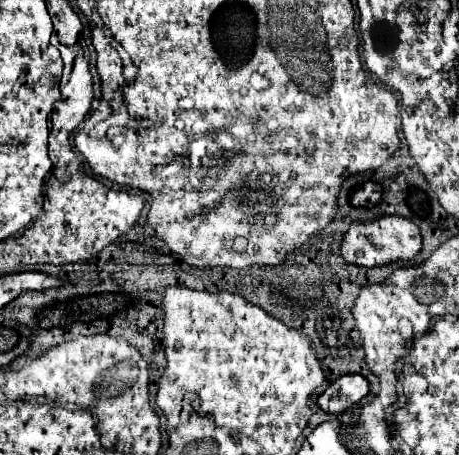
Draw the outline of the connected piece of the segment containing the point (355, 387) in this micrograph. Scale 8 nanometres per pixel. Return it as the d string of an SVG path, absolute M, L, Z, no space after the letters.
M343 375L331 383L317 403L325 413L343 413L349 407L357 405L365 395L369 395L369 381L361 375Z

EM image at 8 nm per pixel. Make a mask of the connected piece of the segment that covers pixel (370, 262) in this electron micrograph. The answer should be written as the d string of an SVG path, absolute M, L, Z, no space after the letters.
M381 217L371 223L351 225L341 245L341 255L345 257L345 261L361 267L389 265L399 259L411 261L419 251L421 251L421 231L413 221L405 217Z

